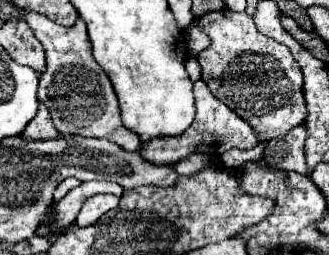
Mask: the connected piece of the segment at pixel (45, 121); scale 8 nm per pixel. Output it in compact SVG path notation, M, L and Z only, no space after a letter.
M38 105L38 113L36 117L26 125L22 137L24 139L52 139L52 137L58 137L60 133L54 129L54 123L50 119L50 113L46 109L46 105Z

